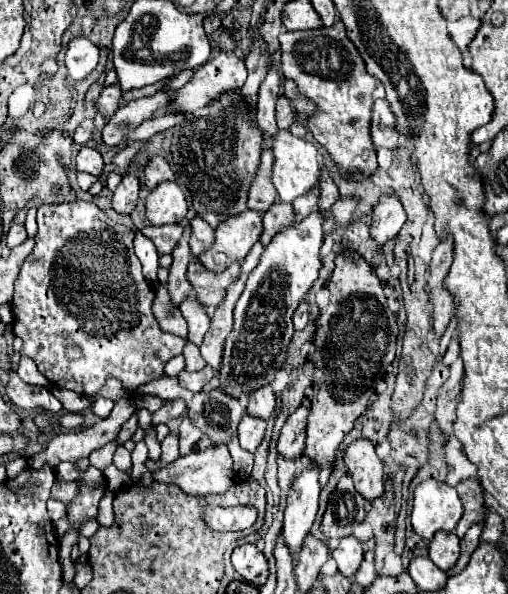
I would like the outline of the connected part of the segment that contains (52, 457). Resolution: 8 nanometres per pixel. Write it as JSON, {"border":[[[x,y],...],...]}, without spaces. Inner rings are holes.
{"border":[[[120,398],[120,400],[116,402],[116,406],[112,408],[112,412],[110,412],[110,416],[108,416],[108,418],[98,420],[96,424],[92,424],[92,426],[88,426],[88,428],[80,430],[80,432],[68,432],[68,434],[54,436],[54,438],[50,440],[48,448],[46,448],[44,452],[40,452],[40,454],[36,454],[36,456],[28,458],[28,468],[44,468],[46,464],[48,464],[48,466],[52,466],[52,468],[56,468],[56,466],[58,466],[60,462],[64,462],[64,460],[68,460],[68,462],[78,462],[78,460],[82,460],[82,458],[88,458],[94,450],[102,448],[104,444],[112,442],[112,440],[118,436],[120,426],[122,426],[122,424],[124,424],[124,422],[126,422],[132,414],[134,414],[134,410],[136,410],[136,404],[134,404],[132,400]]]}

